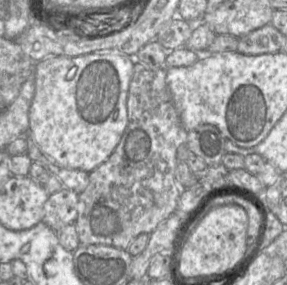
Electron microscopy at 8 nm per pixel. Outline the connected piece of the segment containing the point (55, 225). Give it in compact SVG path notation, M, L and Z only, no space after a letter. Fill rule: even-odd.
M68 188L50 194L44 204L42 222L54 231L74 223L78 214L78 198L79 194Z

